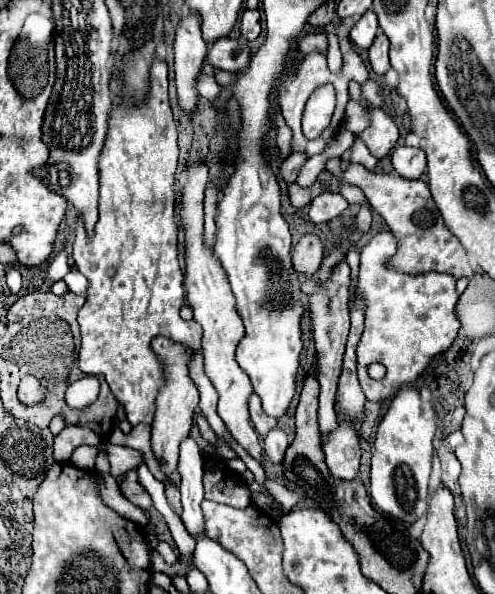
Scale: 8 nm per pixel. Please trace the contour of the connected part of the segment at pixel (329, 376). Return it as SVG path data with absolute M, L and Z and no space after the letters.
M346 261L336 265L336 271L332 273L332 279L328 285L318 287L314 279L308 279L302 287L302 291L308 295L309 310L312 315L312 329L314 329L314 341L318 351L318 369L320 369L320 409L318 409L318 427L322 441L328 439L328 435L336 429L336 411L334 411L334 397L338 387L338 377L342 373L342 357L344 357L344 345L348 337L348 299L350 299L350 267Z

